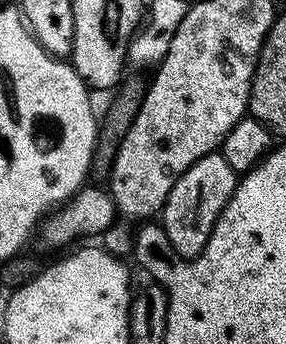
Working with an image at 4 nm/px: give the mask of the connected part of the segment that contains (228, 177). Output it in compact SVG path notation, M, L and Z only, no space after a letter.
M217 151L198 159L174 183L170 195L162 210L162 226L175 252L182 258L191 259L199 255L202 247L210 239L214 231L214 223L222 215L226 203L236 190L238 174L226 163L223 152Z

